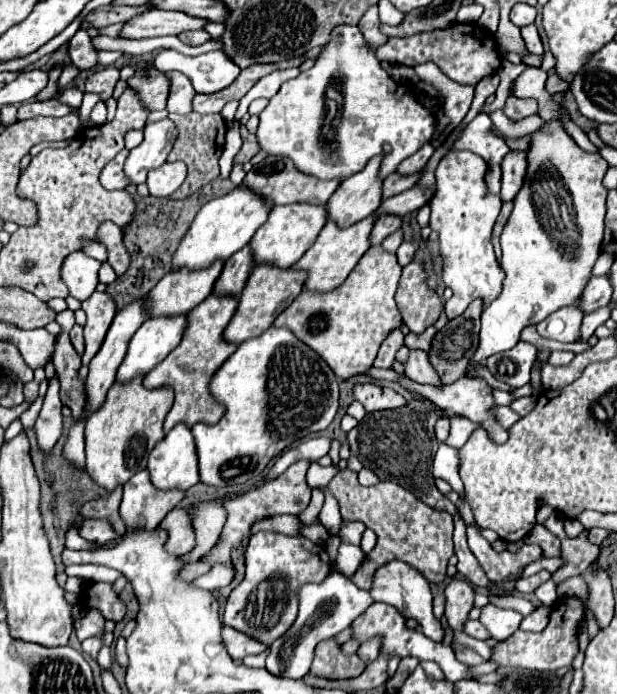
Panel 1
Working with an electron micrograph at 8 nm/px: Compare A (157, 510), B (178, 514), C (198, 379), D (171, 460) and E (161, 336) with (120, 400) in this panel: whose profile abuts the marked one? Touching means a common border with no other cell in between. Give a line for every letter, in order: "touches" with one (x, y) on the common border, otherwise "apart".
A: touches (134, 474)
B: apart
C: touches (171, 400)
D: touches (153, 450)
E: touches (129, 382)

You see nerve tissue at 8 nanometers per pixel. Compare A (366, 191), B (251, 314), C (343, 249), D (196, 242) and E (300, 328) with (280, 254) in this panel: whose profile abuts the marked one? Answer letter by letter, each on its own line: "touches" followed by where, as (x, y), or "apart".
A: touches (326, 213)
B: touches (272, 266)
C: touches (310, 245)
D: touches (259, 226)
E: apart

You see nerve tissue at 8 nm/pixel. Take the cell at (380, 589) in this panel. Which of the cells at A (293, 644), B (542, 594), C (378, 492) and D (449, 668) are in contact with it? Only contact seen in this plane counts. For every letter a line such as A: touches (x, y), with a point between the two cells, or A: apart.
A: touches (370, 595)
B: apart
C: touches (398, 560)
D: touches (392, 606)

